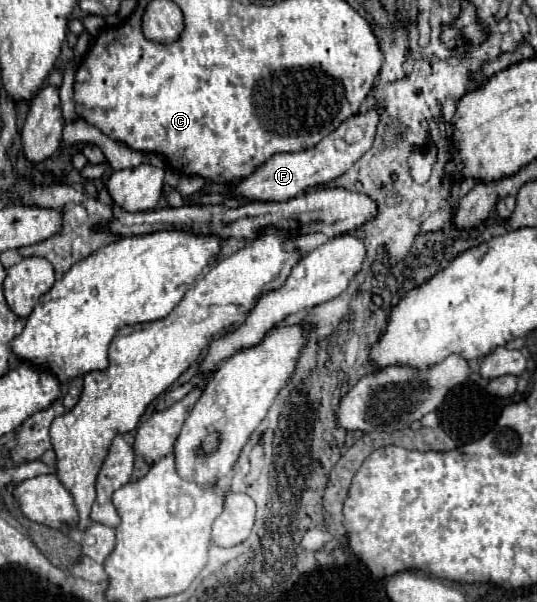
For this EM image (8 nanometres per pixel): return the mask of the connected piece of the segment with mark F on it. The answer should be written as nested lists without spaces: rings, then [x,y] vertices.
[[[373,107],[359,115],[349,117],[333,133],[329,133],[321,143],[317,143],[311,149],[273,155],[253,175],[239,181],[235,185],[235,191],[253,201],[283,201],[283,199],[291,199],[291,197],[299,195],[301,191],[305,191],[313,185],[321,185],[321,183],[329,183],[329,181],[337,179],[347,169],[351,169],[353,163],[363,157],[363,153],[367,153],[371,149],[375,131],[377,131],[377,123],[379,123],[383,111],[385,111],[383,107]]]

